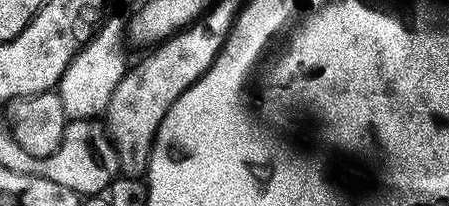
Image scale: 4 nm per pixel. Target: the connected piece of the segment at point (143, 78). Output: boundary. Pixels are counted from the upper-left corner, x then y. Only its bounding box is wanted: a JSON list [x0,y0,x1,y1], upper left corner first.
[105,19,231,159]

